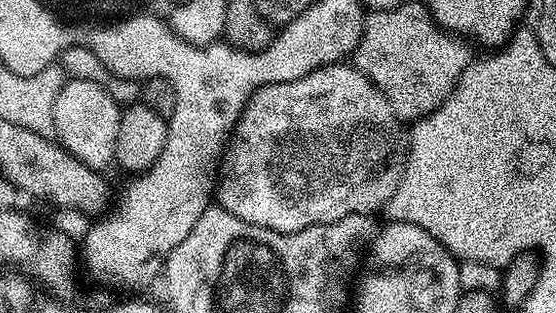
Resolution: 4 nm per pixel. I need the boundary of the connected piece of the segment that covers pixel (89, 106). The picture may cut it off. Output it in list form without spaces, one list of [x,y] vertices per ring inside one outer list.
[[[69,79],[59,89],[53,110],[53,135],[56,142],[83,165],[105,169],[115,159],[115,141],[119,137],[122,108],[99,85],[91,81]]]

